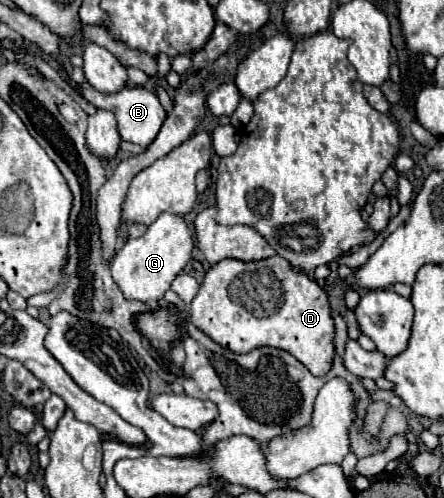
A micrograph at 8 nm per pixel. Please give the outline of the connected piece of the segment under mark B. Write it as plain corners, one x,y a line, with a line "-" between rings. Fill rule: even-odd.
83,82
83,84
79,84
79,86
81,86
81,94
83,94
95,108
107,108
107,110
113,110
113,112
115,112
115,116
117,116
117,128
119,128
119,134
121,134
123,140
133,142
133,144
139,144
139,146
143,146
143,148
149,146
149,144
155,140
155,136
157,136
157,132
159,132
159,128
161,128
161,124
163,124
163,120
165,120
165,110
163,110
163,106
159,104
159,98
157,98
155,92
151,92
151,90
143,88
143,86
135,86
135,88
125,86
125,88
121,88
119,92
101,94
101,92
95,90
93,86
89,86
87,82

